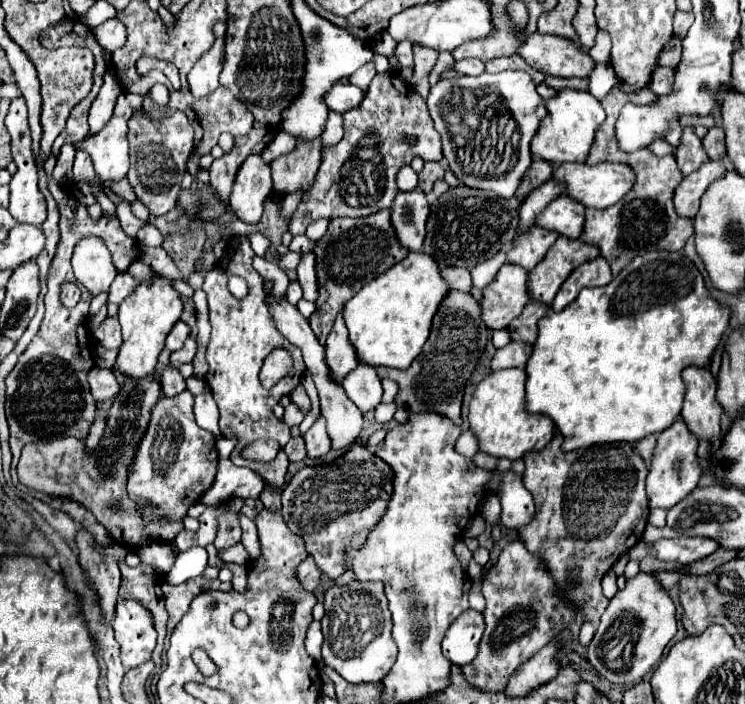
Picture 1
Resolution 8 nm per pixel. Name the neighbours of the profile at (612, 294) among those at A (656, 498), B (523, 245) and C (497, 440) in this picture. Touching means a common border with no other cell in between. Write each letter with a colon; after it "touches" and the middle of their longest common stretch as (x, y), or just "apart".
A: touches (668, 426)
B: apart
C: touches (536, 412)

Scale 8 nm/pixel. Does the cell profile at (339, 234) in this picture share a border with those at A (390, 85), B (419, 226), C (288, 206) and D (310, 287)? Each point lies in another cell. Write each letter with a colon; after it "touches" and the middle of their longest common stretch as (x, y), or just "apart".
A: touches (360, 216)
B: touches (395, 232)
C: apart
D: touches (316, 277)

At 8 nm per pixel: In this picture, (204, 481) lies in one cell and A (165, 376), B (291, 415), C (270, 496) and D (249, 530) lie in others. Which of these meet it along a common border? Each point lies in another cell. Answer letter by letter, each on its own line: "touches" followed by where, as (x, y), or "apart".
A: touches (175, 395)
B: apart
C: apart
D: apart

